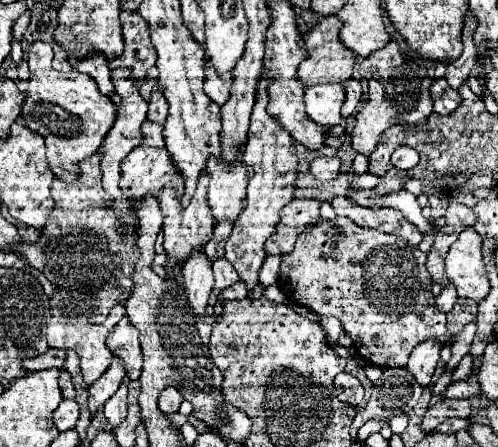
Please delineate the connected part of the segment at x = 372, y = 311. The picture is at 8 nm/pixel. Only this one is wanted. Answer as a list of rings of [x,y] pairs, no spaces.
[[[338,216],[336,222],[320,220],[308,226],[294,250],[282,254],[278,288],[294,304],[336,316],[368,364],[404,366],[420,342],[420,308],[414,304],[420,302],[420,290],[432,286],[424,262],[426,254],[418,246]]]

